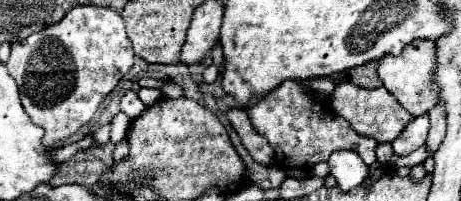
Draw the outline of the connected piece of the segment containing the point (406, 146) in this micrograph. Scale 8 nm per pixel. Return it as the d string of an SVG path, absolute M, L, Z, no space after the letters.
M421 115L415 117L403 131L401 135L393 141L393 151L397 155L409 155L415 149L419 149L421 145L425 145L427 139L427 131L429 131L429 117Z

